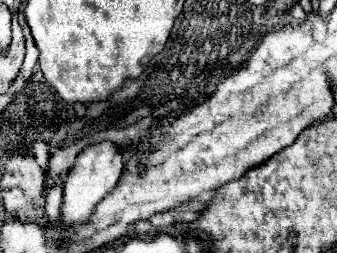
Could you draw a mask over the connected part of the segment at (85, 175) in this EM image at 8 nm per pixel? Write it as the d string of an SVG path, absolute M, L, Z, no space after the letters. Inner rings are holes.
M98 142L98 144L86 146L78 154L78 158L64 182L62 228L70 228L72 224L84 224L86 220L90 220L90 214L96 208L96 204L118 184L122 168L124 168L122 146L118 146L114 142Z

